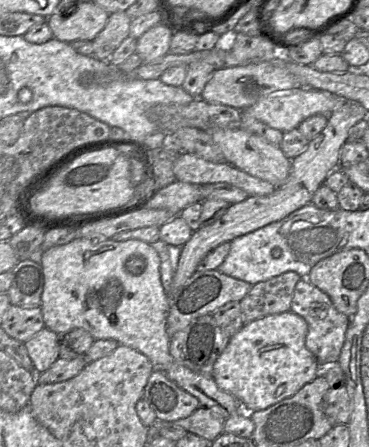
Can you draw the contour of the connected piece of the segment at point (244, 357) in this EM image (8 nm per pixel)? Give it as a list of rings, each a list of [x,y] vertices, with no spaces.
[[[291,310],[245,324],[215,361],[214,381],[221,390],[236,397],[247,412],[264,410],[293,396],[322,371],[305,345],[307,331],[305,319]]]

